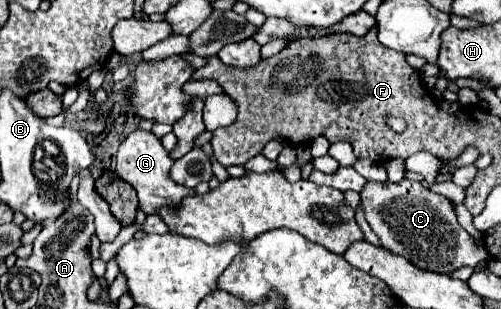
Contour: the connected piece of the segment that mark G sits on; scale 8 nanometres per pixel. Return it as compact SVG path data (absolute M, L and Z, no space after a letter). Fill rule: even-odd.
M136 129L130 137L126 137L118 149L116 155L118 163L116 163L116 175L120 175L122 181L130 183L136 193L138 193L138 201L140 201L140 209L146 215L156 215L158 209L162 207L176 207L180 205L180 201L184 197L192 197L196 195L194 189L188 189L184 185L178 185L172 181L170 177L170 167L172 167L172 157L168 155L168 151L160 145L160 139L156 135L152 135L150 131L142 131Z

